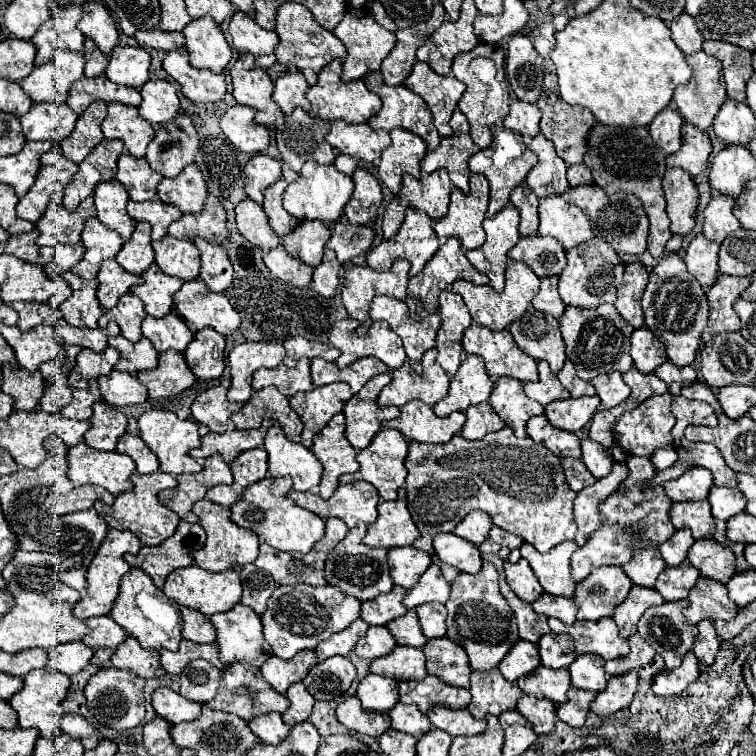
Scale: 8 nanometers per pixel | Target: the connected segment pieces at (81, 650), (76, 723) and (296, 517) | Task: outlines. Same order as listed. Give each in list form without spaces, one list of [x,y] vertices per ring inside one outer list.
[[[73,641],[49,649],[49,665],[65,675],[79,673],[89,663],[91,657],[93,657],[93,649],[89,649],[81,641]]]
[[[71,713],[63,715],[61,731],[71,735],[73,739],[79,739],[85,749],[95,749],[99,745],[99,739],[101,739],[99,731],[81,715],[71,715]]]
[[[267,475],[259,483],[253,483],[251,487],[247,487],[247,491],[243,493],[243,499],[235,503],[235,507],[231,505],[231,521],[235,521],[243,529],[253,531],[261,541],[265,541],[277,551],[301,551],[301,553],[311,551],[311,547],[319,539],[323,539],[325,521],[319,515],[297,507],[289,497],[291,487],[293,487],[291,477],[277,479]]]

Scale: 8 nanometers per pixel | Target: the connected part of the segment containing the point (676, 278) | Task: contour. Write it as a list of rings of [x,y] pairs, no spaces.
[[[669,253],[649,273],[649,285],[645,287],[641,305],[645,313],[645,325],[659,337],[659,341],[663,341],[669,361],[675,363],[677,367],[691,365],[699,349],[701,333],[707,325],[709,303],[701,285],[687,271],[687,265],[683,263],[681,257]]]

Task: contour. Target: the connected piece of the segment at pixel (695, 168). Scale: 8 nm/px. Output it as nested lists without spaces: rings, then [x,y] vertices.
[[[683,125],[683,145],[677,153],[667,157],[667,165],[687,169],[691,177],[697,177],[709,167],[709,155],[711,155],[711,139],[697,131],[693,125]]]

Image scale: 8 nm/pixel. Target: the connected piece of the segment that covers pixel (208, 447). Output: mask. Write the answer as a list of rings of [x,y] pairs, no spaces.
[[[267,419],[263,421],[263,425],[259,429],[247,429],[247,431],[239,431],[239,429],[229,429],[225,433],[207,433],[201,439],[201,447],[193,449],[191,455],[195,459],[207,459],[211,455],[221,455],[227,463],[233,463],[237,455],[241,455],[247,449],[263,449],[263,439],[267,429],[273,425],[275,421]]]

